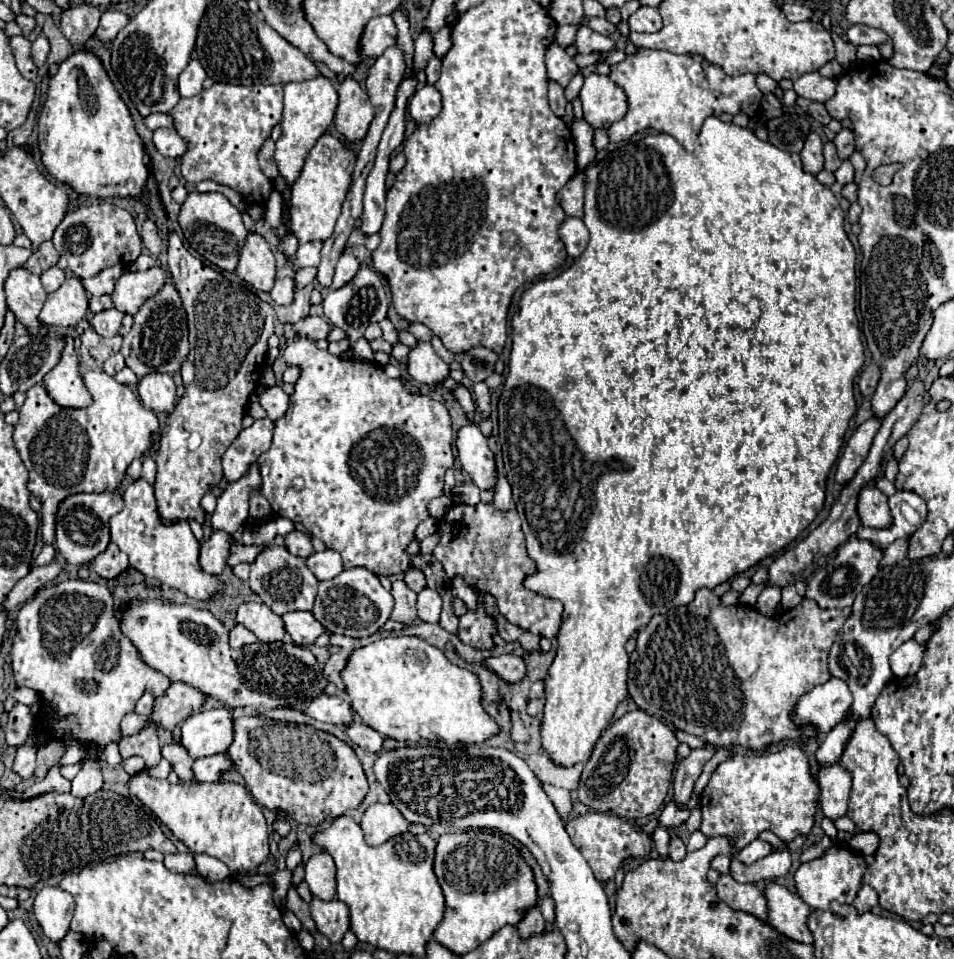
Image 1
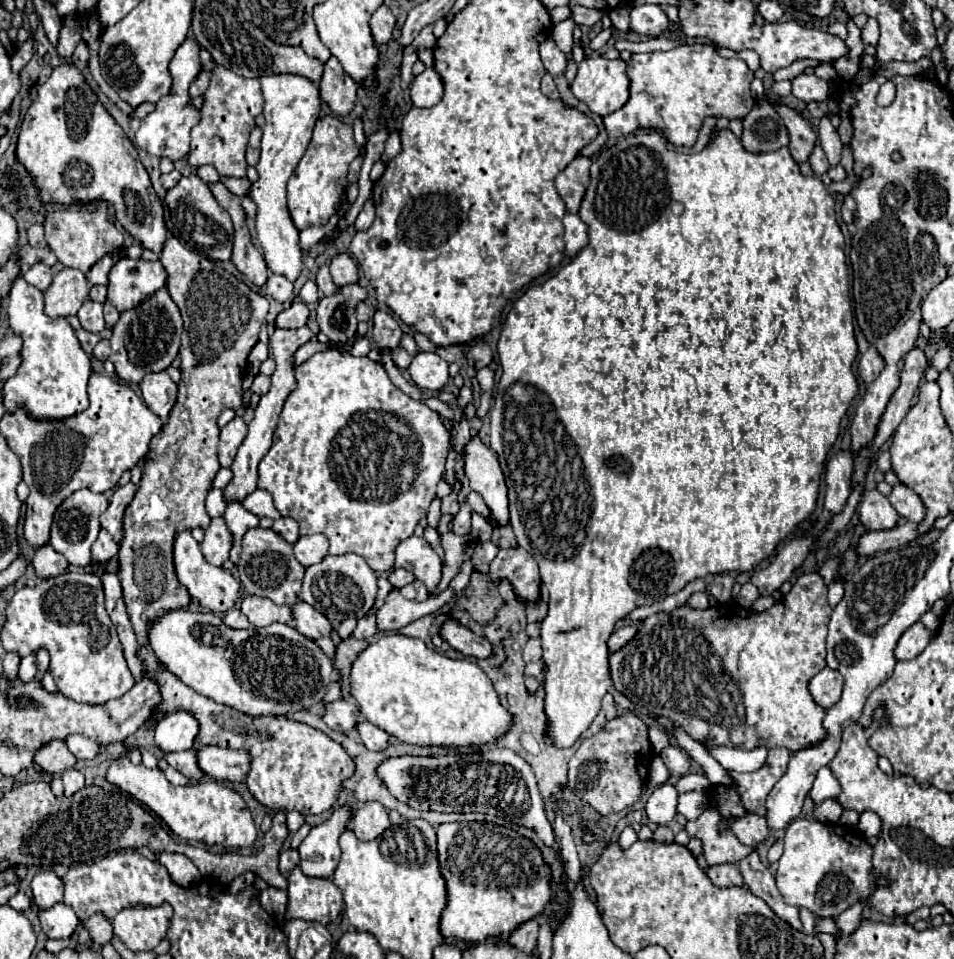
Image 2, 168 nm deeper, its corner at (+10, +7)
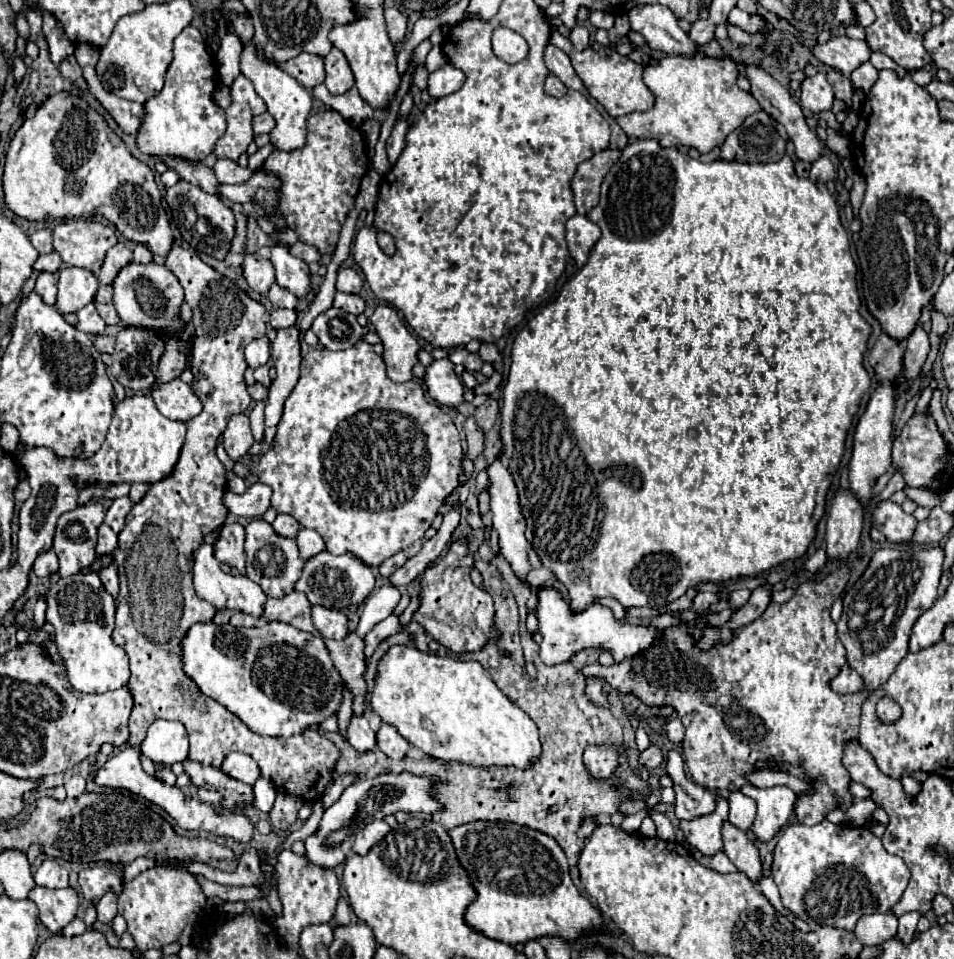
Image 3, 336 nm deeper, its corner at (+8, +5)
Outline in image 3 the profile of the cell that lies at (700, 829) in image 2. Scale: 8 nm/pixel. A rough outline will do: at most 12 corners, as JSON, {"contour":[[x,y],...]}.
{"contour":[[729,803],[681,821],[687,843],[707,857],[723,851]]}

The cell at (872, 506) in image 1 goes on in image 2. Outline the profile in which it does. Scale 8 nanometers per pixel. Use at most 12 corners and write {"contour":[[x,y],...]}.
{"contour":[[877,489],[865,491],[859,519],[869,531],[897,527],[899,513]]}

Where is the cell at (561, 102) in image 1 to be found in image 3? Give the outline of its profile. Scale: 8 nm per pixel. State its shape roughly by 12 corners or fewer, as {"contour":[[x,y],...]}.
{"contour":[[553,73],[545,81],[545,93],[563,97],[567,87]]}

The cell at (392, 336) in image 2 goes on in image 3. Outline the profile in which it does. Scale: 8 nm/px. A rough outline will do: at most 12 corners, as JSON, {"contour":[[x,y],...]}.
{"contour":[[379,305],[371,323],[393,381],[409,381],[417,339],[397,311]]}

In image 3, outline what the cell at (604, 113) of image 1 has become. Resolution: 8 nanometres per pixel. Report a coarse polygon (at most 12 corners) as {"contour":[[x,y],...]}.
{"contour":[[557,30],[550,43],[567,53],[611,117],[653,103],[641,71],[615,49],[575,51]]}

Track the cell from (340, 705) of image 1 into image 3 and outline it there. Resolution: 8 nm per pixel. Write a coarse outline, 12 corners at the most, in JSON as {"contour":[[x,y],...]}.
{"contour":[[353,715],[345,739],[359,751],[375,747],[365,715]]}

